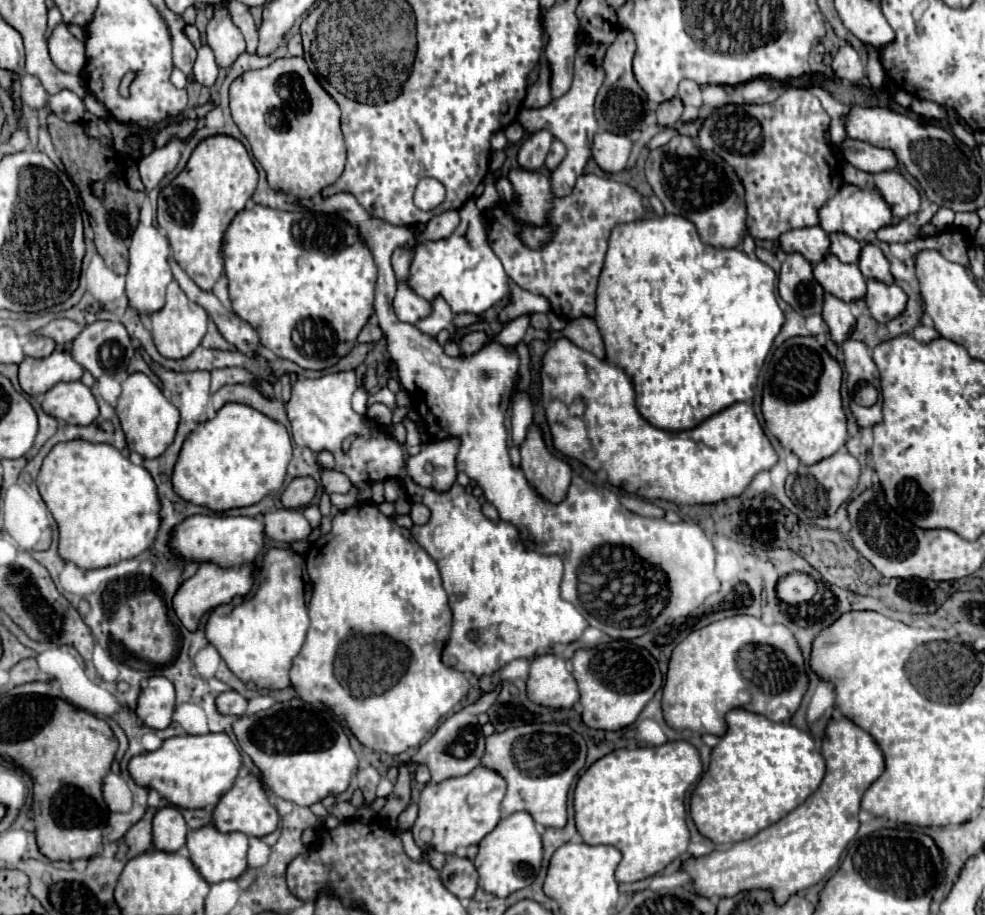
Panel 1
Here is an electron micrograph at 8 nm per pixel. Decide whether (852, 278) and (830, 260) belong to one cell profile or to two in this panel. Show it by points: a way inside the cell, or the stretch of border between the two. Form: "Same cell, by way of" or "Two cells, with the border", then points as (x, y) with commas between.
Same cell, by way of (837, 278)

